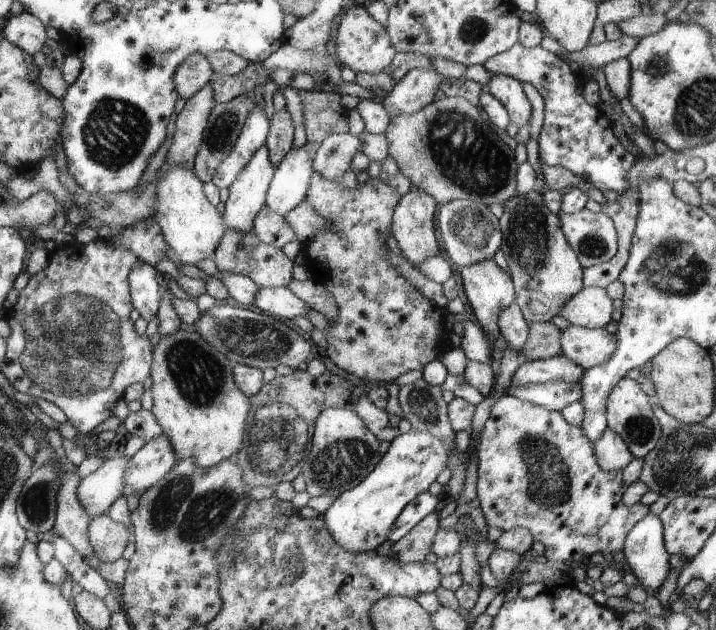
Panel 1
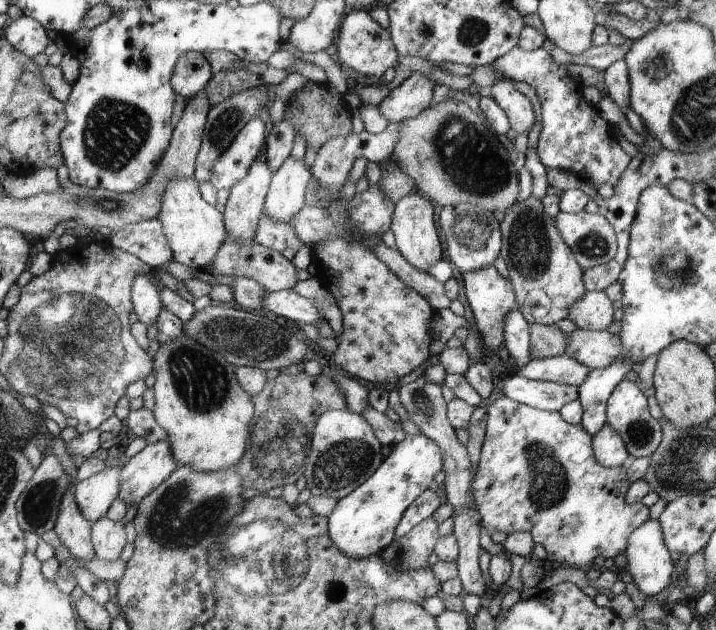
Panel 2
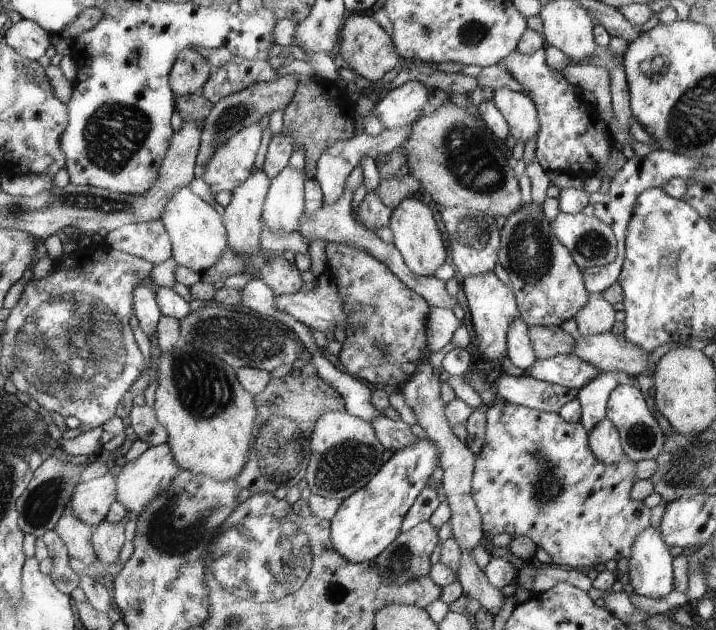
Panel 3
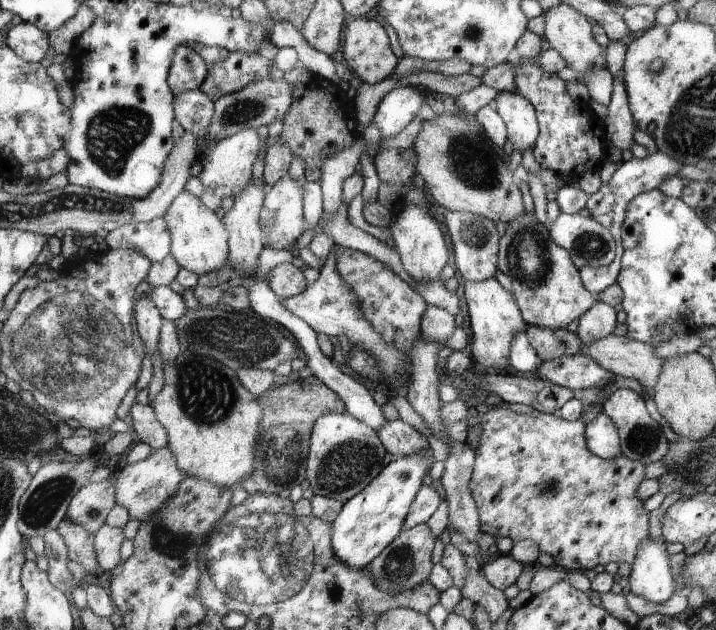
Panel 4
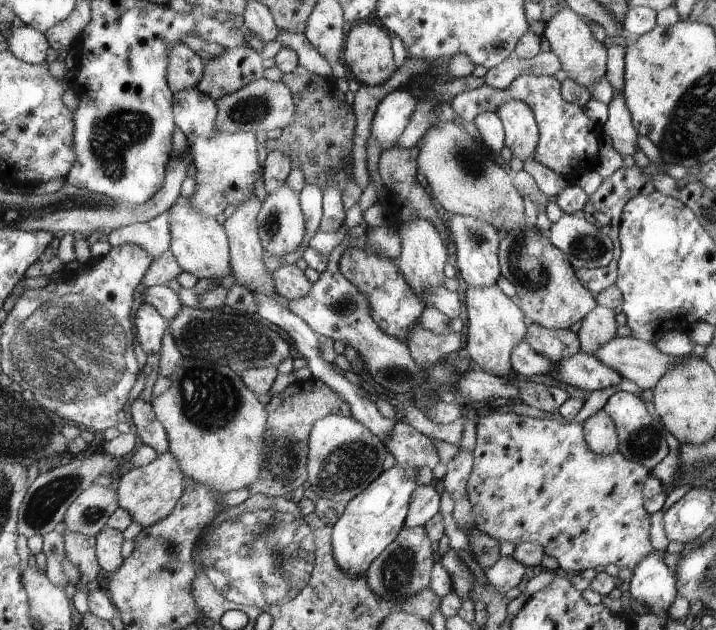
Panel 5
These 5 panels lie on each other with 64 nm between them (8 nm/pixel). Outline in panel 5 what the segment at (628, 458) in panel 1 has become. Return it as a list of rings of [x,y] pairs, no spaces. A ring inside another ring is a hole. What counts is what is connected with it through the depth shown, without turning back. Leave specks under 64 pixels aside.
[[[606,409],[589,416],[582,424],[587,445],[596,454],[607,455],[617,451],[619,436],[612,418]]]

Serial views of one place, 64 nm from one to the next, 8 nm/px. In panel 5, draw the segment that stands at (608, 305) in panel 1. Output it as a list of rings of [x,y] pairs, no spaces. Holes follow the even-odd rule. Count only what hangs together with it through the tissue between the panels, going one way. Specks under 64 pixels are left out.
[[[597,306],[583,318],[582,327],[577,333],[580,351],[594,355],[608,341],[616,336],[616,320],[609,308]]]

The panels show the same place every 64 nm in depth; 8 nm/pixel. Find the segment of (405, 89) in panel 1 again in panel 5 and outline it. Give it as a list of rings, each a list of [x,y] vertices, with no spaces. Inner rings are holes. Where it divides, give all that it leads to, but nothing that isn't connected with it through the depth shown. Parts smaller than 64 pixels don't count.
[[[393,90],[380,101],[371,122],[371,137],[383,151],[396,147],[416,107],[417,99],[406,90]]]

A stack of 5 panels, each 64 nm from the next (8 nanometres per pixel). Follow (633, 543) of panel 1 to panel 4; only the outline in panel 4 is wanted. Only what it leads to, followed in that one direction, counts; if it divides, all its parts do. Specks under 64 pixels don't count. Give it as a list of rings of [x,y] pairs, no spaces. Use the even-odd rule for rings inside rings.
[[[645,539],[629,575],[630,593],[651,603],[666,602],[676,590],[666,546]]]

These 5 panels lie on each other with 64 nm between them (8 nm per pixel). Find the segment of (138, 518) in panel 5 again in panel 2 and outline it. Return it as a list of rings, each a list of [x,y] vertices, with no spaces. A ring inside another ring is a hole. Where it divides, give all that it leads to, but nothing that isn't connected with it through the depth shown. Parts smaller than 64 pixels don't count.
[[[167,440],[148,443],[137,455],[125,459],[119,498],[137,507],[178,467]]]

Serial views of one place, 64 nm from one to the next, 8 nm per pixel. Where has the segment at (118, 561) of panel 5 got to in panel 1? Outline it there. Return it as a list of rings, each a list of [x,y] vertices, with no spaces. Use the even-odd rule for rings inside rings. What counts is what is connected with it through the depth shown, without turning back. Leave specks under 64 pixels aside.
[[[107,513],[91,518],[88,538],[100,561],[115,562],[123,557],[126,546],[133,544],[132,538],[128,538],[129,528],[122,522],[115,522]]]

